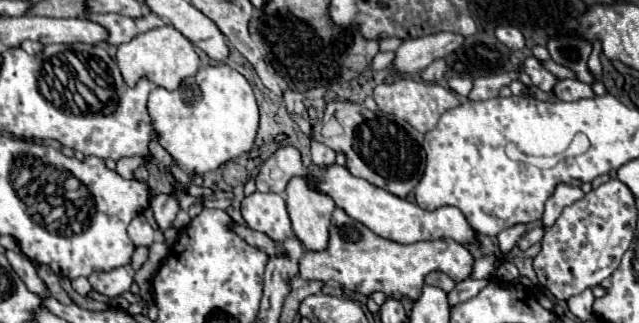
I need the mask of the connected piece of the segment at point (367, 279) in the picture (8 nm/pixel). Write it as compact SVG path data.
M335 208L333 212L333 220L331 220L331 228L329 228L329 246L323 252L305 252L301 264L299 264L299 272L301 276L309 278L309 280L335 280L341 286L357 292L357 294L373 294L373 292L383 292L389 298L395 300L403 300L409 298L411 302L419 300L421 290L423 290L423 280L429 272L445 272L449 278L453 278L455 282L461 282L465 278L471 276L473 272L473 254L467 250L467 246L455 242L455 240L431 240L431 242L415 242L415 244L397 244L393 240L381 238L377 234L373 234L369 228L365 228L361 222L349 218L341 208Z

